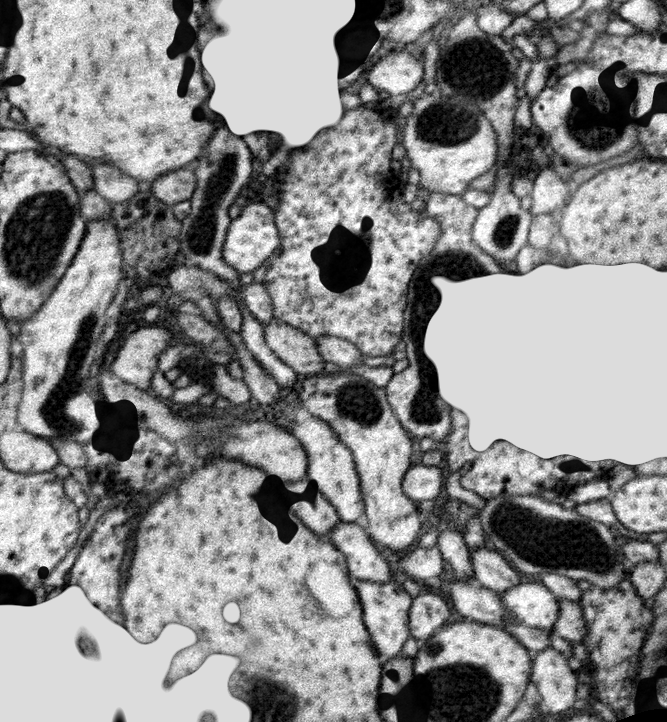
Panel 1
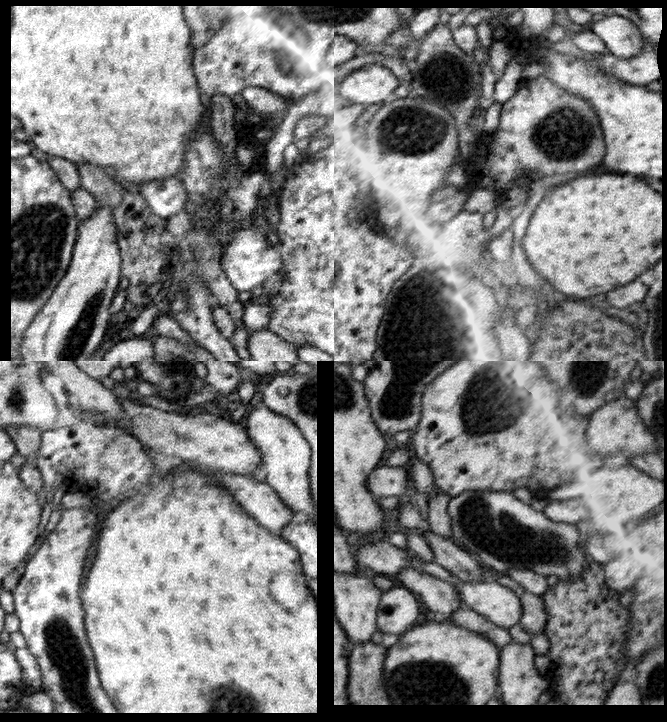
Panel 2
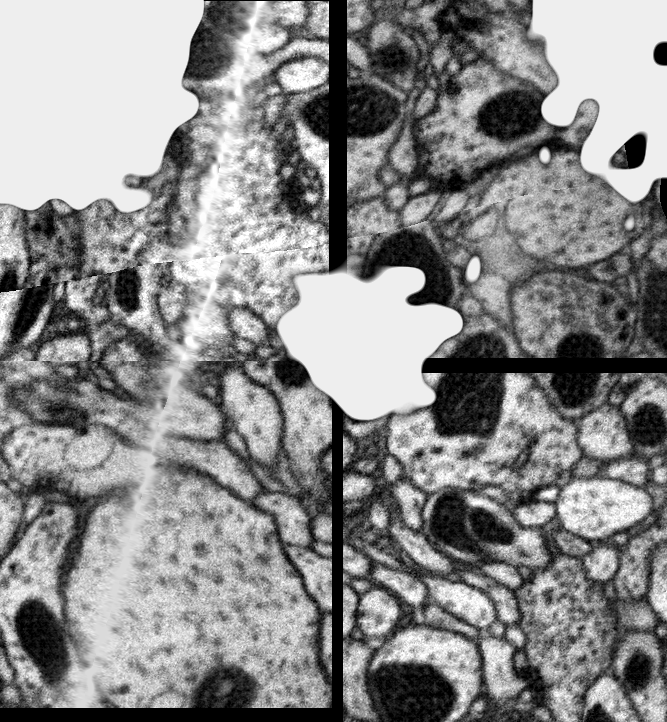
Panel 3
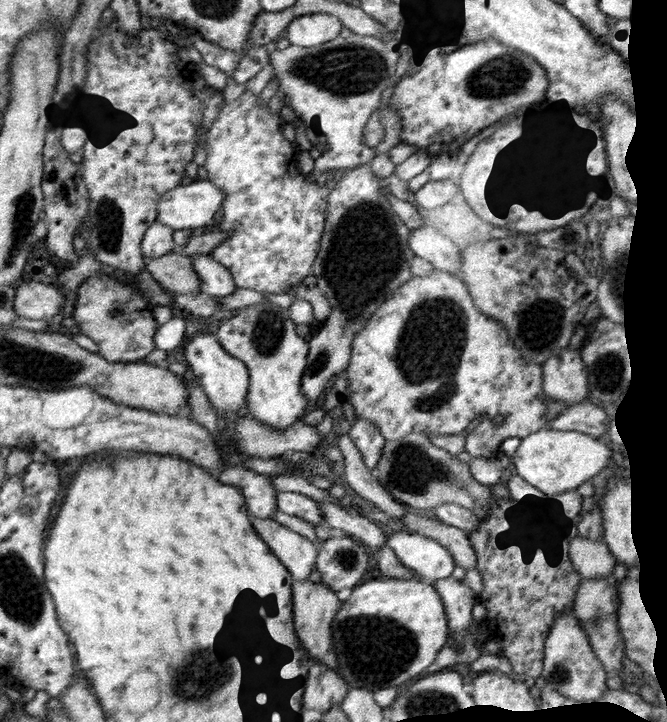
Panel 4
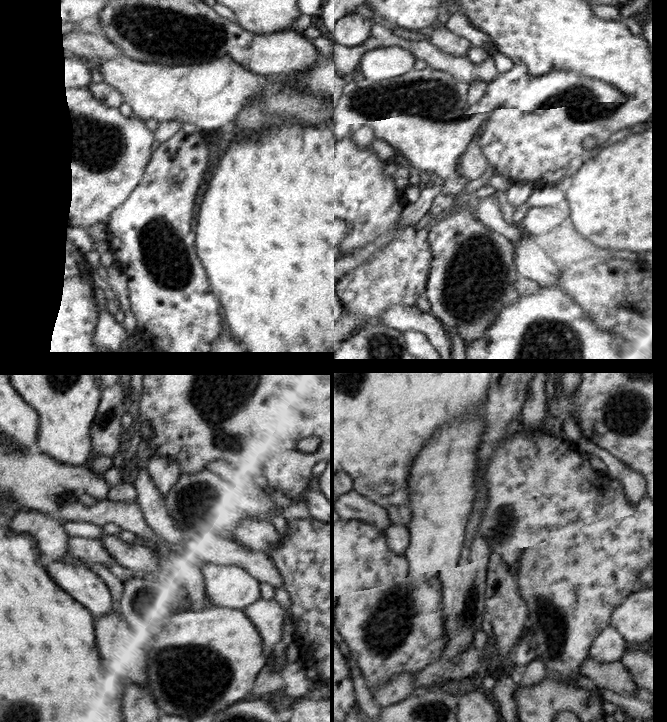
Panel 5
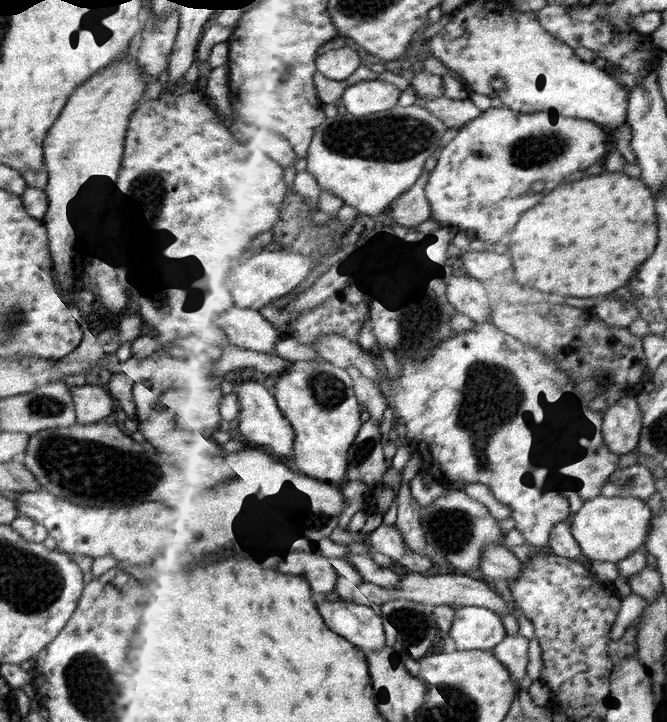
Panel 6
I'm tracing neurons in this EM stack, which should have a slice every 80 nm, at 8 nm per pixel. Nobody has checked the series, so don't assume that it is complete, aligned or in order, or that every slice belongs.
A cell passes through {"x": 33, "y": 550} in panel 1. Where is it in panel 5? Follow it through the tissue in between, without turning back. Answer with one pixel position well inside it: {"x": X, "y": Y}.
{"x": 82, "y": 160}

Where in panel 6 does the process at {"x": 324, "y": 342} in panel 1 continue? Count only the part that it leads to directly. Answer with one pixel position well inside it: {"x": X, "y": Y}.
{"x": 247, "y": 329}

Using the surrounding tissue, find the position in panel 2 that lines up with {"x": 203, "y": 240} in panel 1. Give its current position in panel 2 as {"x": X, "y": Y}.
{"x": 197, "y": 253}

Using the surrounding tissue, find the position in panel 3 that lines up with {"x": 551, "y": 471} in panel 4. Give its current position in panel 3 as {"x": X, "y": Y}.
{"x": 590, "y": 519}

